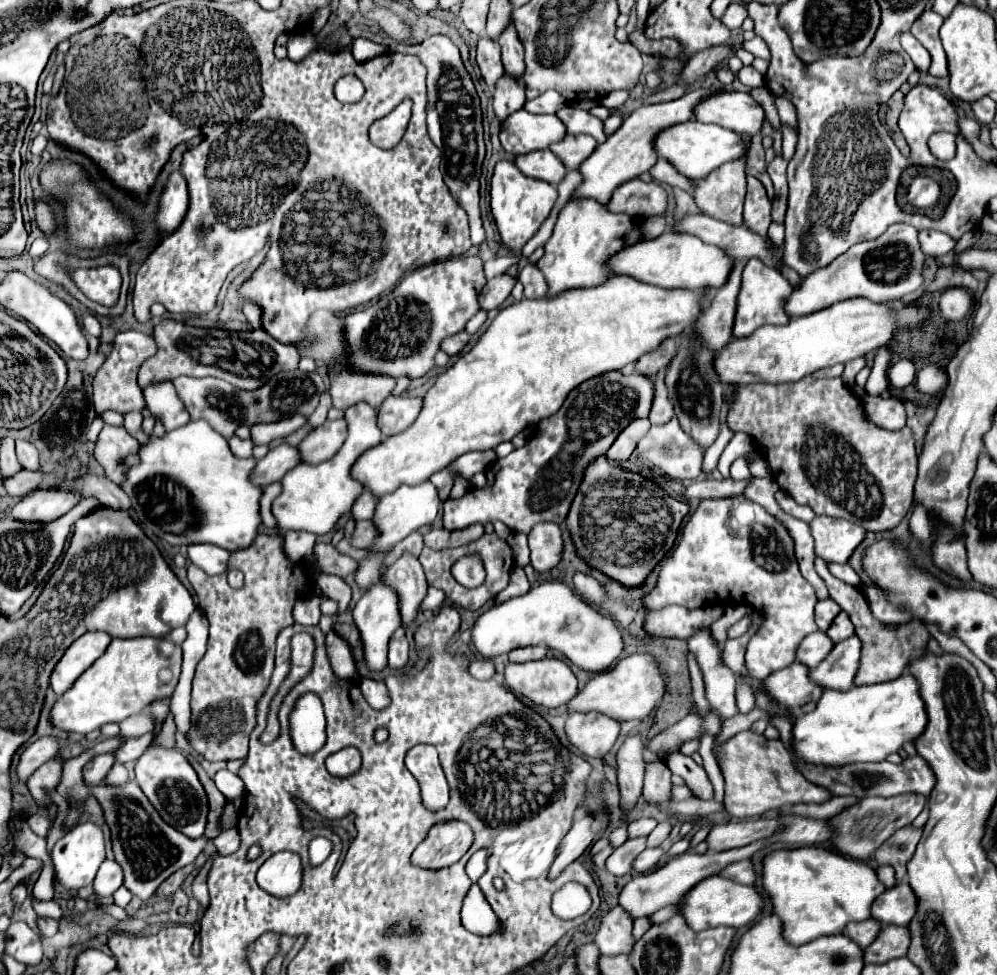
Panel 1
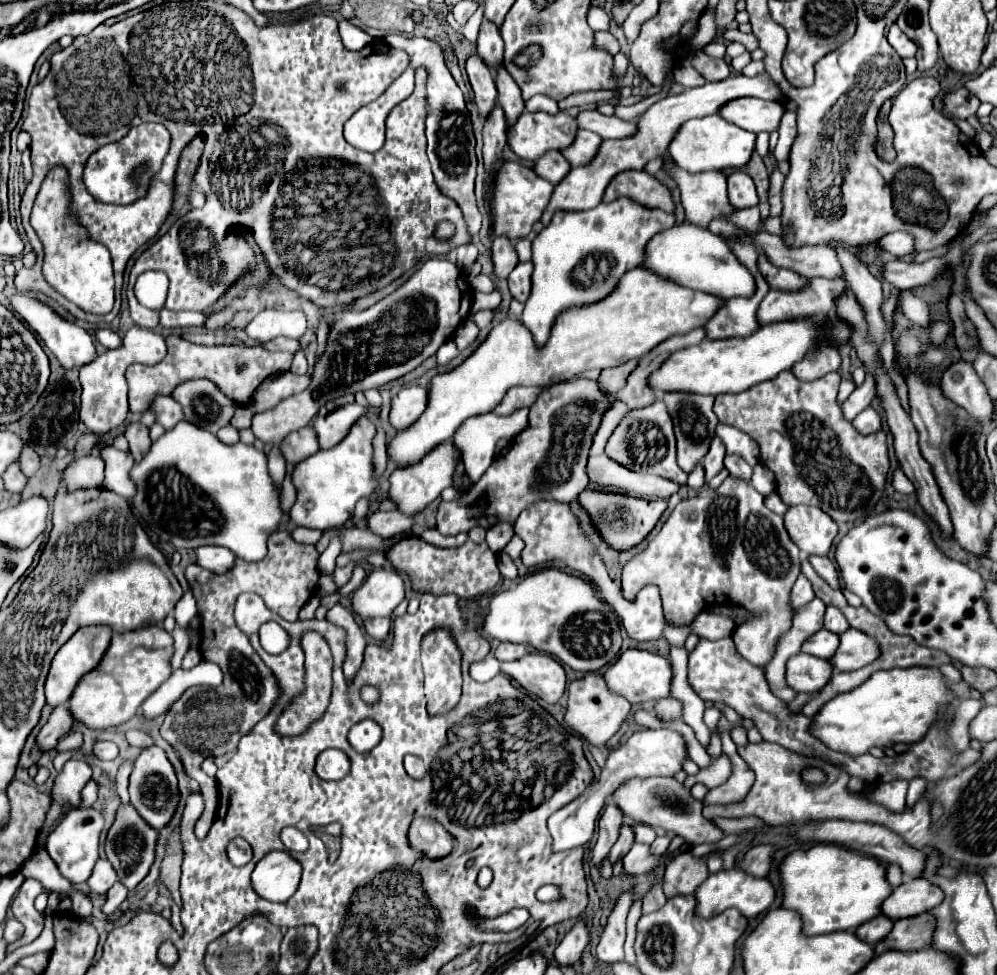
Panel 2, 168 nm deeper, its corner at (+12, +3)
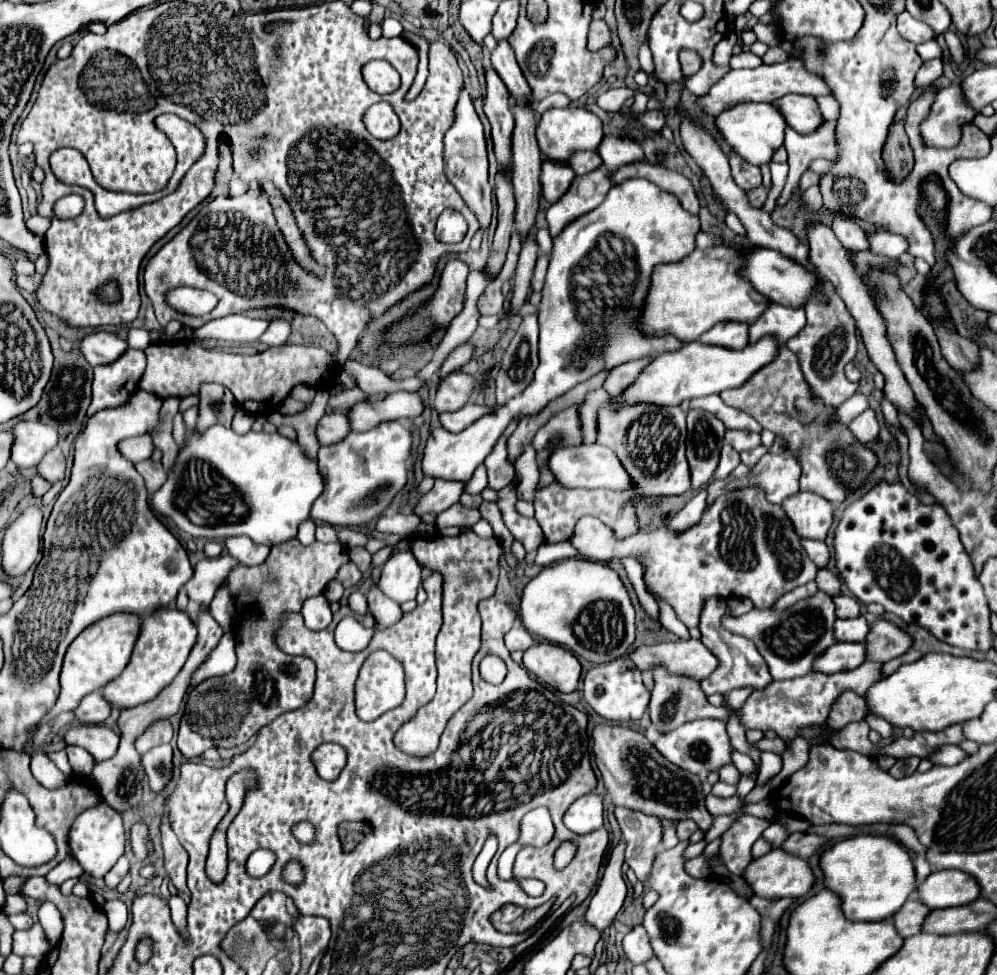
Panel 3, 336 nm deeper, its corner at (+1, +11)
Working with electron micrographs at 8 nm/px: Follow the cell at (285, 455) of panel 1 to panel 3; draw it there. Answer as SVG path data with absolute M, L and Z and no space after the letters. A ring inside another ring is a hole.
M343 412L325 414L325 416L319 420L319 426L317 426L317 438L319 438L321 444L339 442L339 440L343 440L349 432L351 432L349 416L343 414Z

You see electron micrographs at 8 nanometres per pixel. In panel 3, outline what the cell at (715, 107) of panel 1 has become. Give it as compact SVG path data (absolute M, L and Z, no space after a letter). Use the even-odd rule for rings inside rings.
M787 94L783 100L777 100L779 108L783 108L783 116L787 116L787 124L799 134L811 134L823 126L825 118L819 112L819 104L813 96Z

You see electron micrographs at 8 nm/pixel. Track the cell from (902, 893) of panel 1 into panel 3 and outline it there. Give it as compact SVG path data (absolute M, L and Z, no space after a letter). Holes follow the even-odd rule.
M939 870L929 874L929 878L919 884L917 888L917 898L923 896L923 904L931 904L931 908L953 908L953 906L965 906L973 900L977 900L981 896L981 886L977 884L977 880L961 870Z

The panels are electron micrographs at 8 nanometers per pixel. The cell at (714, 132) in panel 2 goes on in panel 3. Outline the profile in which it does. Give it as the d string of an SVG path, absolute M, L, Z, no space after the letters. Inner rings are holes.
M773 102L737 104L735 108L723 112L717 118L717 126L723 132L723 136L727 138L729 146L733 150L737 150L747 162L757 164L757 166L765 164L765 162L771 162L771 156L775 154L775 150L783 144L785 130L787 130L787 122L785 122L783 114L779 112L779 108Z

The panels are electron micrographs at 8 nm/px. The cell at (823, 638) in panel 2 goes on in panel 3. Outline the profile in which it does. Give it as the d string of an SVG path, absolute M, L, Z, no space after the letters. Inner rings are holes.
M865 616L835 622L835 638L839 642L861 642L867 638L869 630L871 630L871 626L865 620Z

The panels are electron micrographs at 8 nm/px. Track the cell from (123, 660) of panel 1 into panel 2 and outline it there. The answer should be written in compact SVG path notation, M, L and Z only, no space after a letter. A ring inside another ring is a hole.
M160 626L114 634L100 664L80 678L68 700L74 720L88 728L114 728L128 722L140 704L170 678L172 644L172 636Z

